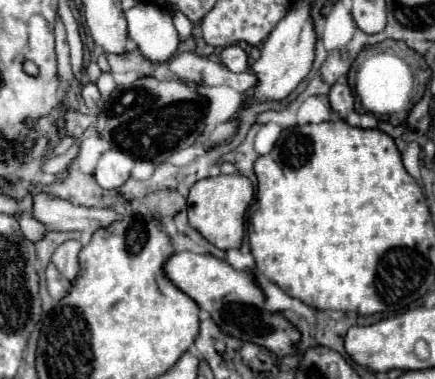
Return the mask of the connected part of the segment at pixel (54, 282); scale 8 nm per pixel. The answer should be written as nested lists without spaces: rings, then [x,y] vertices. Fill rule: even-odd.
[[[50,263],[46,269],[46,283],[48,283],[48,293],[54,301],[60,301],[64,295],[68,295],[70,291],[70,281],[58,273],[58,269]]]

